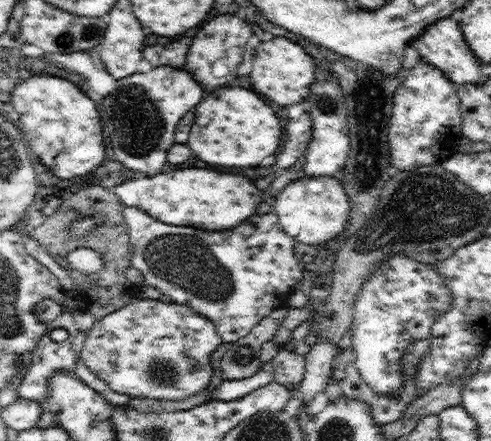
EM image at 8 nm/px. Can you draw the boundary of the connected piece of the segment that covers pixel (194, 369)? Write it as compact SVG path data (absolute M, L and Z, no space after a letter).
M136 297L128 305L93 323L79 356L92 373L118 393L125 393L130 398L149 397L180 401L209 386L214 373L210 357L222 343L223 339L212 320L191 307Z

